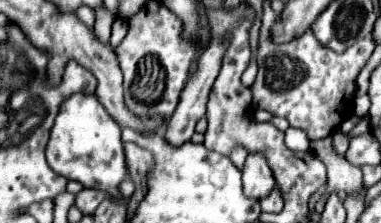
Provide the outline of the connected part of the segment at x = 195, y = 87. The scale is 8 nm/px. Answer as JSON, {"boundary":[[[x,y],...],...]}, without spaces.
{"boundary":[[[212,38],[212,42],[204,48],[204,52],[200,54],[198,62],[196,62],[196,70],[194,74],[188,78],[182,94],[180,94],[180,102],[172,114],[172,118],[168,120],[168,130],[166,130],[166,140],[172,144],[172,146],[180,146],[182,142],[190,140],[192,134],[194,134],[194,126],[196,122],[204,116],[206,112],[206,102],[208,102],[209,94],[212,89],[212,84],[220,72],[220,66],[222,66],[222,58],[226,54],[226,38]]]}

